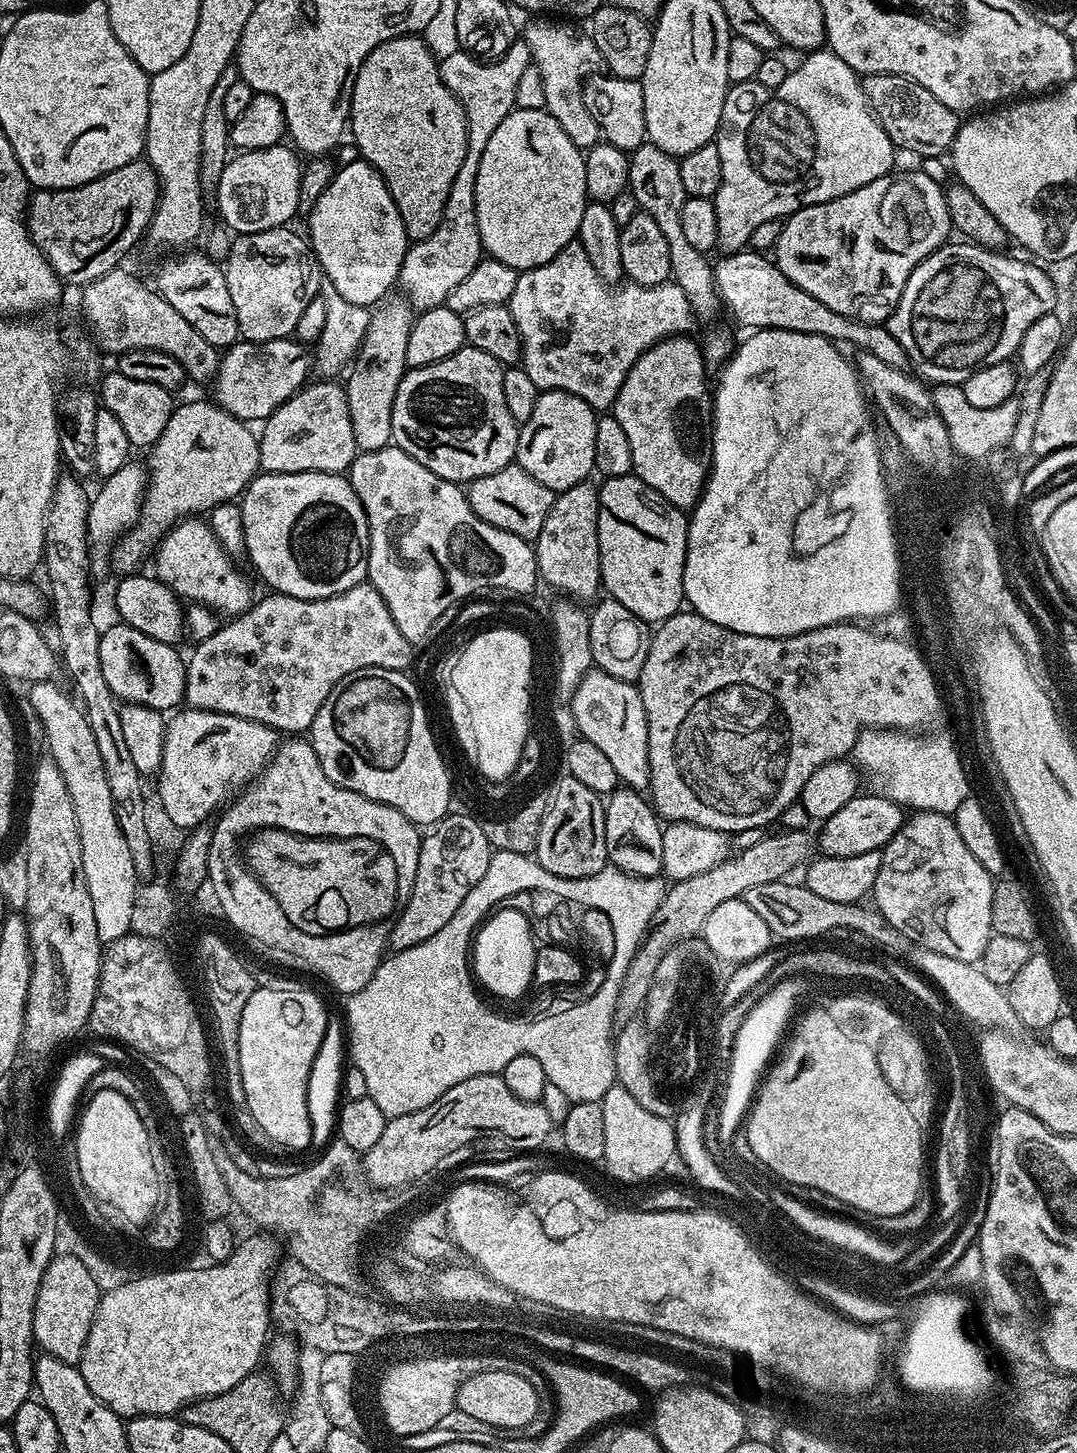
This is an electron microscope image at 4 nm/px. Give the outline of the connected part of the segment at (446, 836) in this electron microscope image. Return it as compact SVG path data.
M449 811L431 829L432 832L420 841L418 854L418 870L414 874L414 886L406 906L396 917L392 931L388 933L388 943L395 951L401 952L410 946L418 946L418 942L426 942L433 934L438 934L458 906L478 886L482 874L490 866L490 858L494 851L492 844L482 832L482 826L476 821L475 815L467 811Z

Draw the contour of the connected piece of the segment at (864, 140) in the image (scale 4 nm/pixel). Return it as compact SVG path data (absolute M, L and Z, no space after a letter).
M813 50L803 59L797 68L789 71L782 86L771 89L747 80L732 84L726 94L722 122L714 141L718 154L722 154L722 182L714 203L718 214L718 244L725 253L741 251L762 222L787 218L800 208L842 198L866 186L866 182L874 182L874 178L893 171L894 145L869 108L858 73L830 50Z

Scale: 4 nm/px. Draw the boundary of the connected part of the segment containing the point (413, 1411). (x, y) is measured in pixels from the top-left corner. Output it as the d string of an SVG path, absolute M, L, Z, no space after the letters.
M457 1354L454 1359L440 1358L421 1363L399 1363L388 1372L383 1387L384 1410L388 1422L397 1430L397 1437L420 1434L435 1428L446 1414L456 1408L456 1389L475 1372L488 1372L497 1367L493 1359L466 1358Z

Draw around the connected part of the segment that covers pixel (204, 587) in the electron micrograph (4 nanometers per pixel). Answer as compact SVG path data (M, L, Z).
M200 518L182 520L164 533L163 540L154 552L154 575L185 601L202 604L228 618L241 616L254 603L252 584L240 573L236 565L239 563L234 562L233 557L220 545L212 532L211 523L204 521L203 524L202 521Z

